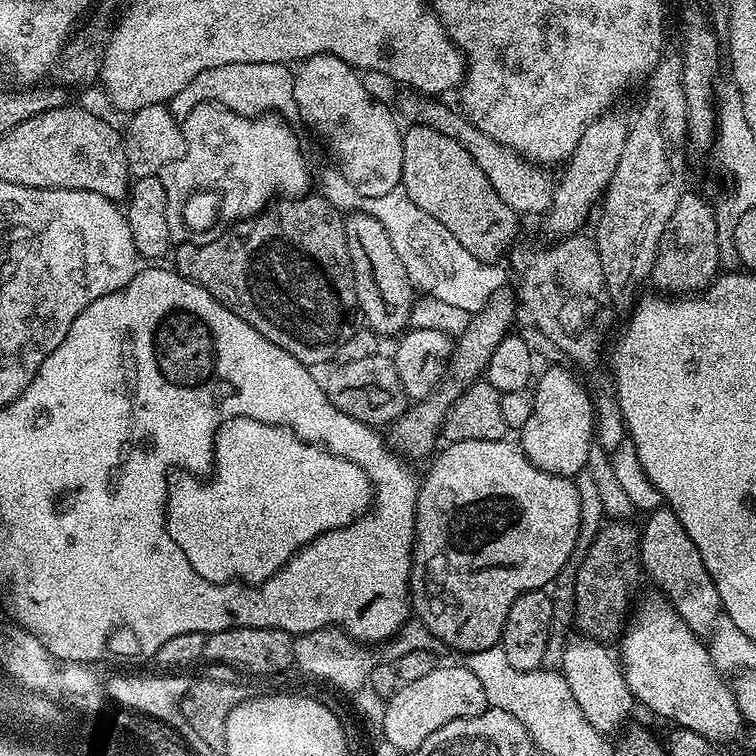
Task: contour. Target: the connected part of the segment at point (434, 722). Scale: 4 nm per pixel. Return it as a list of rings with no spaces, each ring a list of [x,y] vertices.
[[[448,664],[445,668],[444,665],[437,666],[430,670],[430,674],[417,678],[414,682],[400,684],[397,692],[392,697],[387,697],[382,738],[390,742],[397,753],[407,754],[422,746],[422,742],[426,742],[426,738],[430,738],[434,730],[442,730],[446,722],[477,716],[490,707],[486,690],[482,690],[482,682],[478,682],[478,677],[470,669],[456,664]]]

